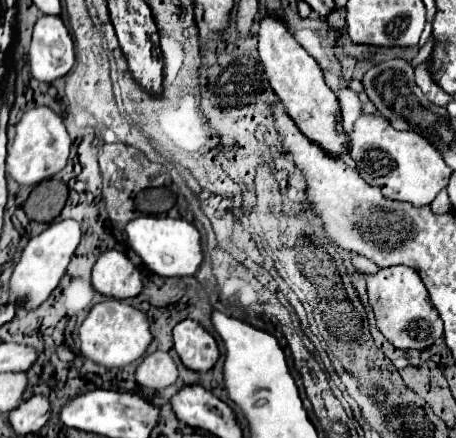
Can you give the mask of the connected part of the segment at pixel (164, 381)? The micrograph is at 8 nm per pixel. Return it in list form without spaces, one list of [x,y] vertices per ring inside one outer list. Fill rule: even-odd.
[[[167,352],[147,354],[135,370],[137,384],[143,388],[167,388],[177,380],[177,366]]]

